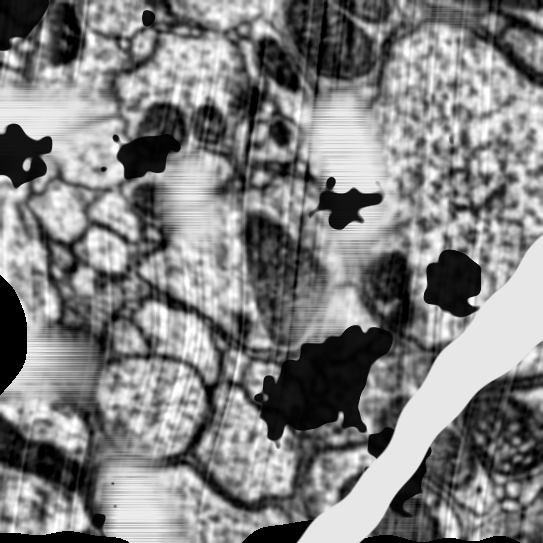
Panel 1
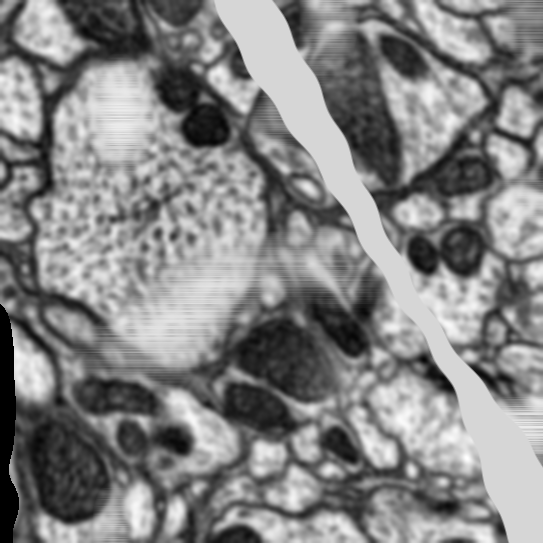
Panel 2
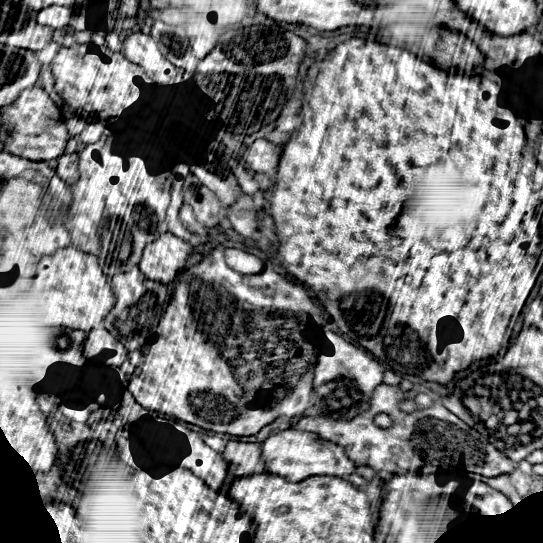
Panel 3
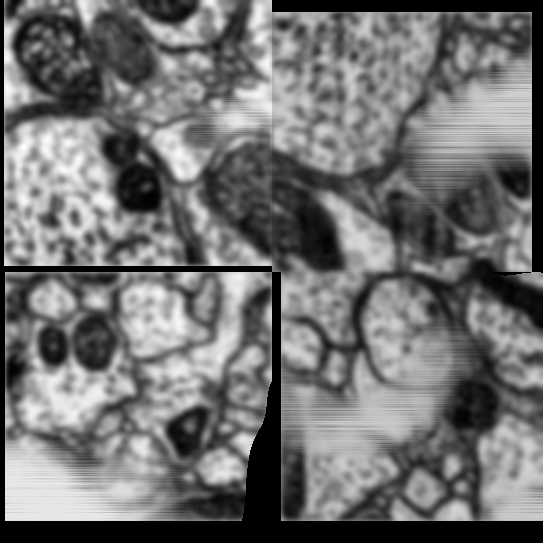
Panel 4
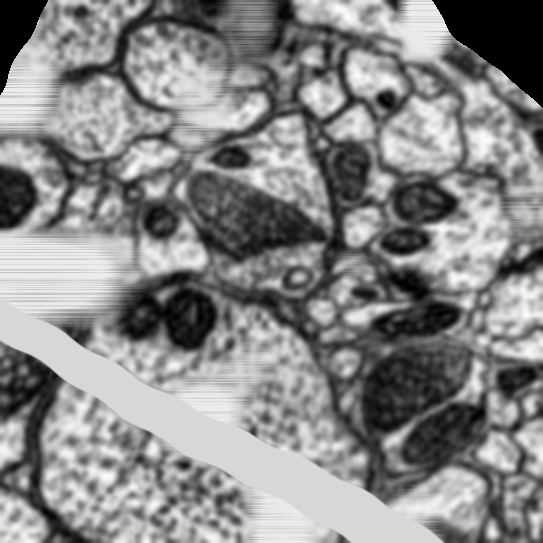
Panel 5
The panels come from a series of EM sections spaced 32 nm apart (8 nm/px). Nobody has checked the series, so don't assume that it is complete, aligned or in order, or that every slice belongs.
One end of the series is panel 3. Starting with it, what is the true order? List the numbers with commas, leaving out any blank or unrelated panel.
3, 2, 5, 4, 1

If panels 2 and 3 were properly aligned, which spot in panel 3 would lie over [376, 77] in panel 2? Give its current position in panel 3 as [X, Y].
[235, 377]

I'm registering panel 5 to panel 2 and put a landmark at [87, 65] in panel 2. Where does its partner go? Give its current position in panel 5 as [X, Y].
[34, 431]

